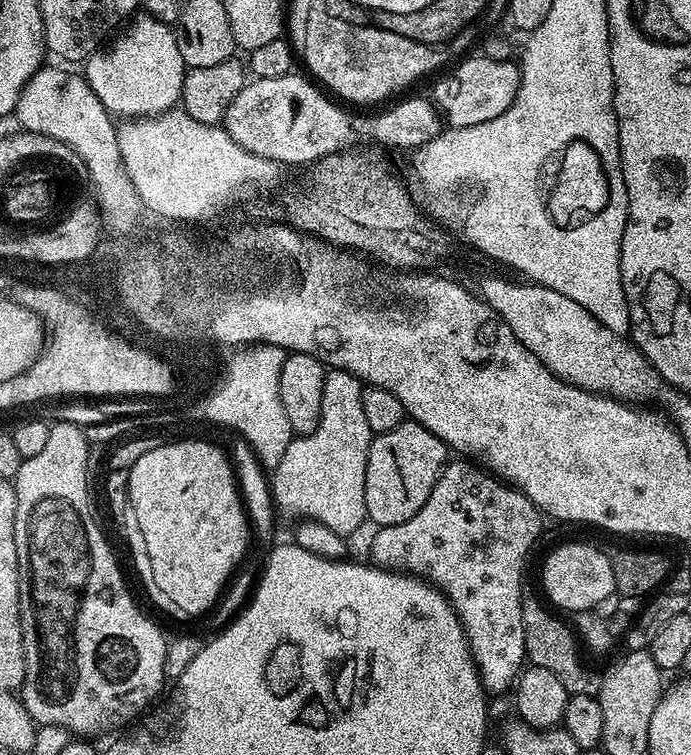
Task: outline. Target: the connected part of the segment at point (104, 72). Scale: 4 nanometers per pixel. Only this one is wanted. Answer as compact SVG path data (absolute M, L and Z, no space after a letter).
M147 14L141 15L141 17L141 20L133 19L111 43L93 52L82 64L82 68L84 68L82 75L87 80L90 90L94 90L94 94L98 94L104 109L116 118L119 116L124 116L120 118L159 116L161 112L173 111L181 103L180 95L186 65L178 50L173 25L156 20Z

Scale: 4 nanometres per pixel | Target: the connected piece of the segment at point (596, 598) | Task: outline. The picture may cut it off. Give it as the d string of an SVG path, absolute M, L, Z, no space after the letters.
M592 544L558 545L544 560L544 592L546 600L548 595L547 603L553 609L565 608L568 614L599 609L600 603L616 592L612 556Z

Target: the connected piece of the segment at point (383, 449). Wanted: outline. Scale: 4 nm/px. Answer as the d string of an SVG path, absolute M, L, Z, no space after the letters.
M405 420L386 432L377 432L366 458L366 510L373 525L385 528L406 522L426 506L430 490L438 482L445 464L449 463L450 449L424 426Z

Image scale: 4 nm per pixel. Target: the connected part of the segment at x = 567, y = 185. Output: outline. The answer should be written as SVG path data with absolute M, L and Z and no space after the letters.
M564 140L564 144L556 144L556 148L540 160L536 192L540 192L540 208L544 208L544 216L548 216L552 228L560 228L560 232L576 232L576 228L588 228L596 216L604 216L604 212L612 208L612 169L604 162L603 154L592 140Z

